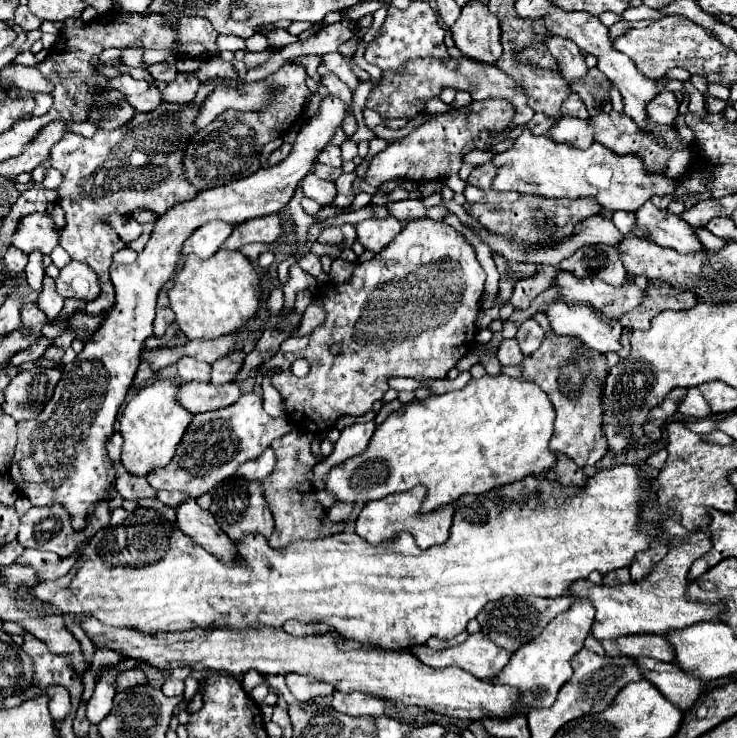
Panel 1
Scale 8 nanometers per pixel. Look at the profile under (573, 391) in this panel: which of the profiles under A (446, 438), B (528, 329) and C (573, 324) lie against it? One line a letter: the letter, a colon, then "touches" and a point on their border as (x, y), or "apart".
A: touches (553, 410)
B: touches (539, 346)
C: touches (568, 336)

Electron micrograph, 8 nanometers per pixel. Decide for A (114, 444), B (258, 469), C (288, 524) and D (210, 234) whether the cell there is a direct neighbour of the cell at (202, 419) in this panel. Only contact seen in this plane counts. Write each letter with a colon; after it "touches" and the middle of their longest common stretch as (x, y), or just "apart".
A: apart
B: touches (248, 460)
C: touches (281, 436)
D: apart

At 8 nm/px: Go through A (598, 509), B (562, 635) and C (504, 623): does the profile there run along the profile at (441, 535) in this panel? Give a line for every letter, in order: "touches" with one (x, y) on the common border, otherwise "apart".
A: touches (411, 535)
B: apart
C: apart

